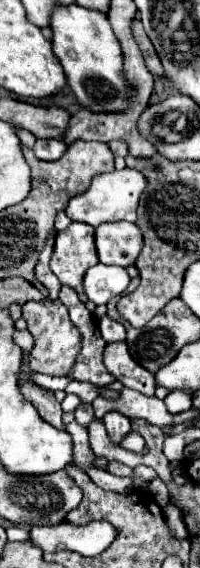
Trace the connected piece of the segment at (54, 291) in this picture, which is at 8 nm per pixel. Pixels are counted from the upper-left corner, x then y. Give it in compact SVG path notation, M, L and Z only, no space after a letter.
M54 238L48 240L48 246L44 248L44 254L40 256L40 262L36 266L36 278L50 290L50 298L58 298L60 282L58 282L58 278L52 274L52 270L48 266L48 260L50 260L50 254L52 254L52 244L54 244Z

